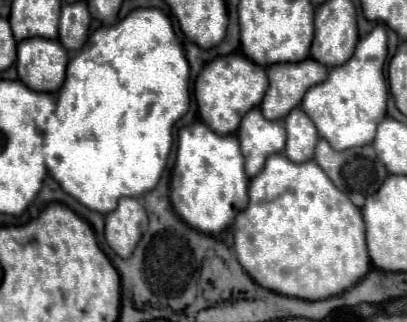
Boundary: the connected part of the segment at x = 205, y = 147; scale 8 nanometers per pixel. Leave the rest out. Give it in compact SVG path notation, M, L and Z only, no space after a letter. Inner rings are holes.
M202 121L182 127L178 131L170 187L169 198L174 211L192 225L192 229L212 235L224 231L248 205L248 175L244 173L244 157L236 135L218 135Z

